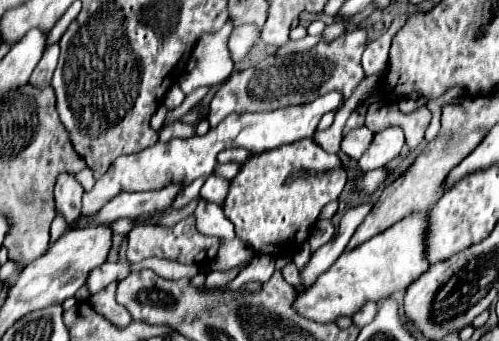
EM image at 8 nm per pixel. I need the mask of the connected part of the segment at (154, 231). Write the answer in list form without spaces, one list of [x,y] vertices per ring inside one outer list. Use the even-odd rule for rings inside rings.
[[[193,217],[179,221],[175,227],[137,227],[129,233],[129,245],[127,245],[127,259],[131,263],[139,263],[149,257],[163,257],[163,259],[175,259],[183,264],[199,263],[201,259],[213,259],[219,249],[217,237],[203,237],[197,235]],[[191,233],[191,235],[187,235]]]

